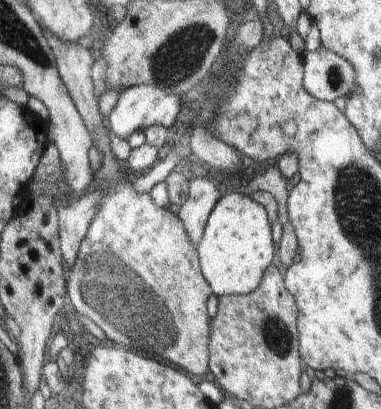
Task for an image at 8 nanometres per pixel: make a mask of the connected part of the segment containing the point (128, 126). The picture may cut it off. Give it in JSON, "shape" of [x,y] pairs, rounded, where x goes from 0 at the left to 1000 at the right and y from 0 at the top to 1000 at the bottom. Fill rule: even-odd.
{"shape":[[[354,205],[354,210],[339,210],[323,220],[310,257],[289,279],[289,318],[323,342],[333,342],[354,318],[381,320],[407,303],[430,308],[441,318],[465,293],[472,271],[475,249],[465,230],[444,230],[441,218],[428,210],[407,210],[407,205]]]}

